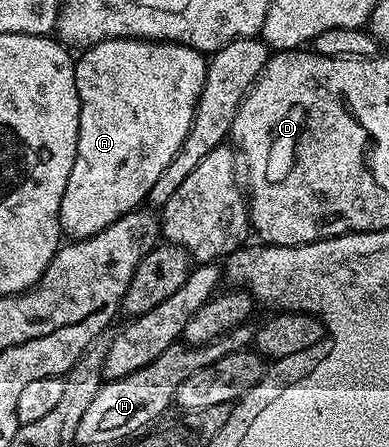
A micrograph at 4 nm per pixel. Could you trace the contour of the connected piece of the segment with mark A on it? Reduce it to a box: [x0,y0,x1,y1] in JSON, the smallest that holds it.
[60,40,207,240]

